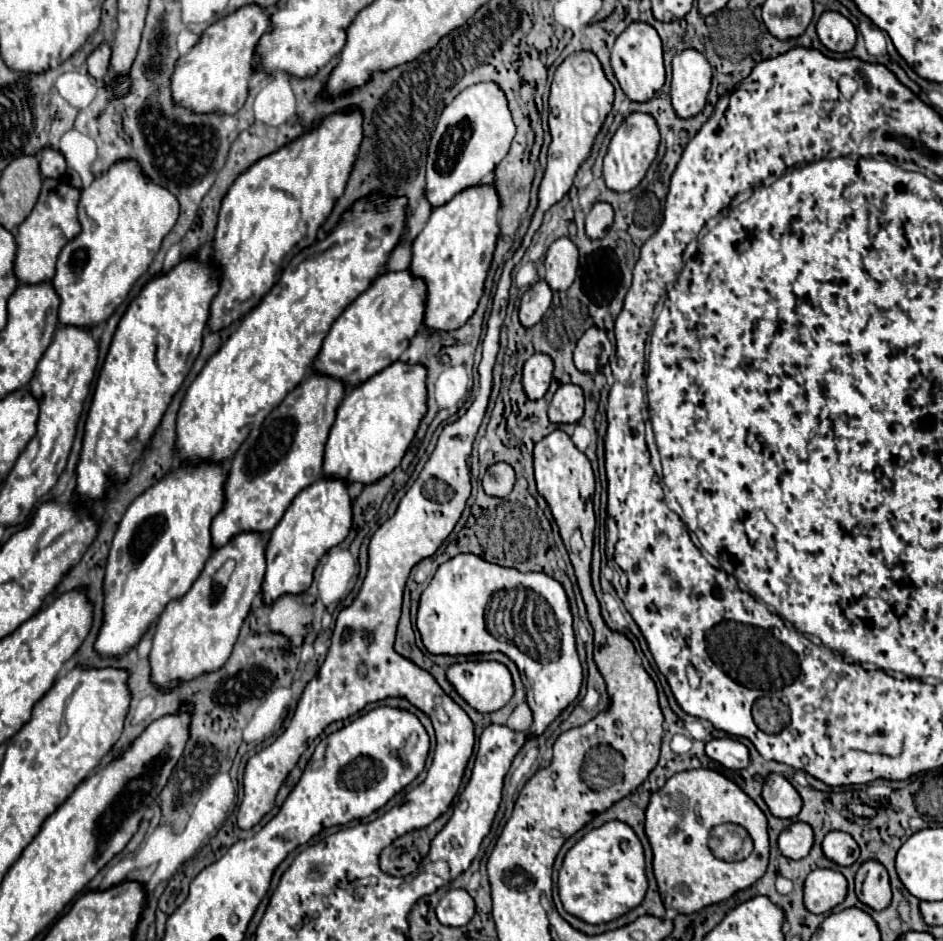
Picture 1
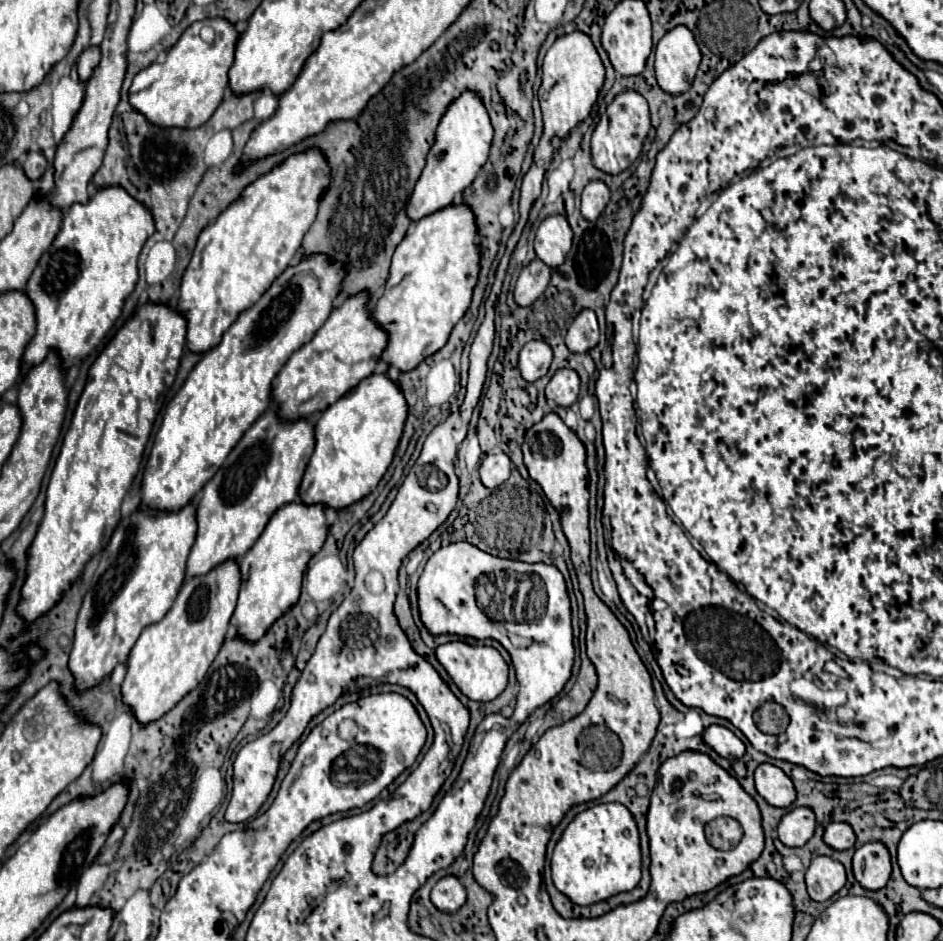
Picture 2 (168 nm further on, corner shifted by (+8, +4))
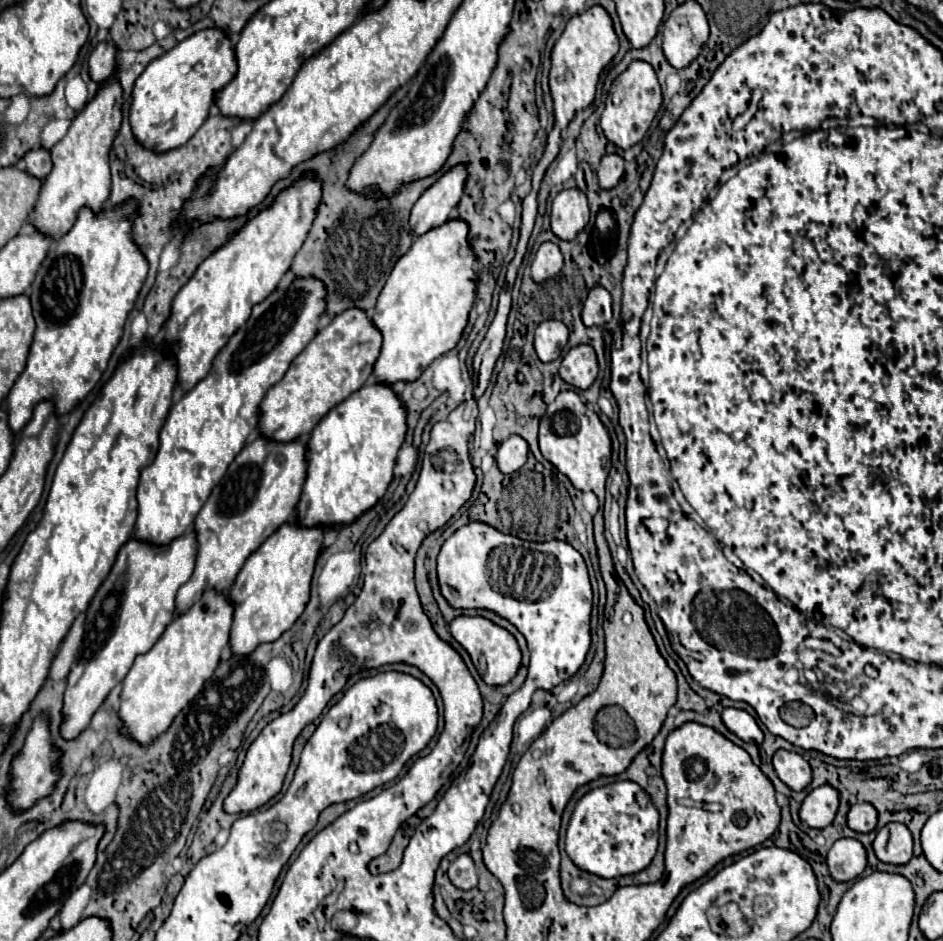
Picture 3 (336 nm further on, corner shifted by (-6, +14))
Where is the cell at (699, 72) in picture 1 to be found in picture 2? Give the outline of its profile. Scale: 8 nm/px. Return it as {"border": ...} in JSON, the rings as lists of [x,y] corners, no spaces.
{"border":[[[687,26],[671,28],[655,46],[655,76],[659,86],[677,96],[689,90],[701,62],[699,46]]]}

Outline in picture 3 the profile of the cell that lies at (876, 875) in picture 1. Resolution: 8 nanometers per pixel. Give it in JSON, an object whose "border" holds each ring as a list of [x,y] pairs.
{"border":[[[887,824],[877,832],[877,838],[873,840],[875,856],[893,866],[907,864],[913,856],[913,838],[905,824]]]}

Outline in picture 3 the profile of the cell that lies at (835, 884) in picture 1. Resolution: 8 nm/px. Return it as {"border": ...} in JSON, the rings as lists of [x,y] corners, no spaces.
{"border":[[[839,838],[827,854],[829,876],[837,882],[849,882],[857,878],[867,866],[867,854],[859,840]]]}

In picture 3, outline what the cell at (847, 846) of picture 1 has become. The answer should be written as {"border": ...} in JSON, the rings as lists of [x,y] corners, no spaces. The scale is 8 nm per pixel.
{"border":[[[855,804],[847,814],[847,826],[853,832],[871,832],[877,826],[877,810],[871,804]]]}

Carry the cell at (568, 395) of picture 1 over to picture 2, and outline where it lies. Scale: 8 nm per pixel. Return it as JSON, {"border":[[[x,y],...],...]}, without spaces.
{"border":[[[561,368],[553,374],[553,378],[549,380],[545,394],[549,400],[555,400],[559,406],[569,408],[577,396],[579,396],[579,376],[575,370],[571,368]]]}

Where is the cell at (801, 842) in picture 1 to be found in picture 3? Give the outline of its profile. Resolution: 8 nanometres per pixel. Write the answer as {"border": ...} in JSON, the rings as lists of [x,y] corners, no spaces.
{"border":[[[819,786],[807,794],[807,798],[801,804],[799,818],[809,826],[823,830],[829,826],[835,818],[839,806],[839,794],[831,786]]]}

